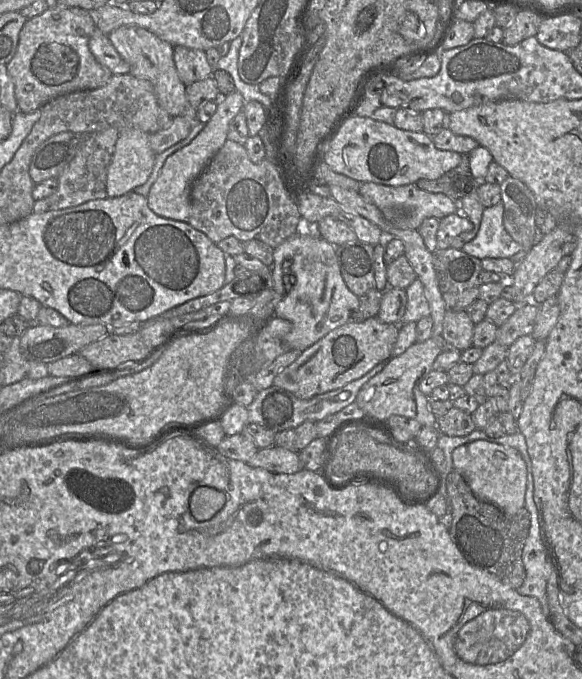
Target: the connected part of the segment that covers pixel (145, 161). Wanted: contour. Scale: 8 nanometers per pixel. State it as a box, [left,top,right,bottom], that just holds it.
[106,129,157,198]

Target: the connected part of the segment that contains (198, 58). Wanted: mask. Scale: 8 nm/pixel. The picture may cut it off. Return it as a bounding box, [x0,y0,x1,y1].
[173,46,214,86]

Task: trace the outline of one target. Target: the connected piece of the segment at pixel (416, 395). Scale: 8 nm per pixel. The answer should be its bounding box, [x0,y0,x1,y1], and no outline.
[355,335,444,426]

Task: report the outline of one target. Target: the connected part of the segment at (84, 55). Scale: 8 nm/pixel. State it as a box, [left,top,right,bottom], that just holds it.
[6,4,113,111]

